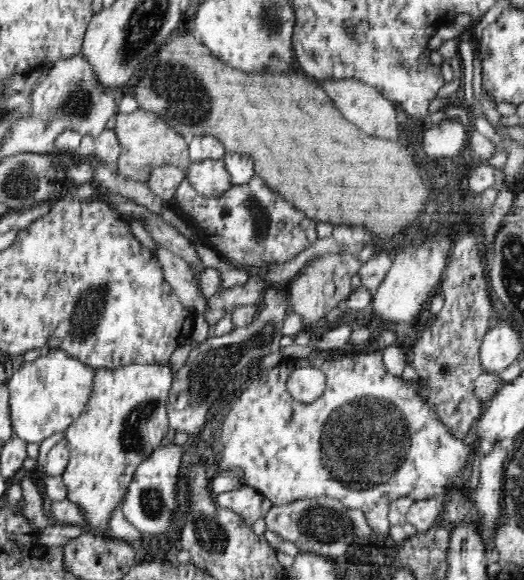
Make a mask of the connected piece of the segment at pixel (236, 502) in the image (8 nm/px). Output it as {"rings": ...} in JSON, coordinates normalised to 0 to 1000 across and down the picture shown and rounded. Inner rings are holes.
{"rings":[[[468,834],[456,843],[420,850],[416,869],[427,878],[435,878],[458,893],[458,905],[481,907],[492,895],[500,893],[500,862],[504,857],[485,840]]]}

